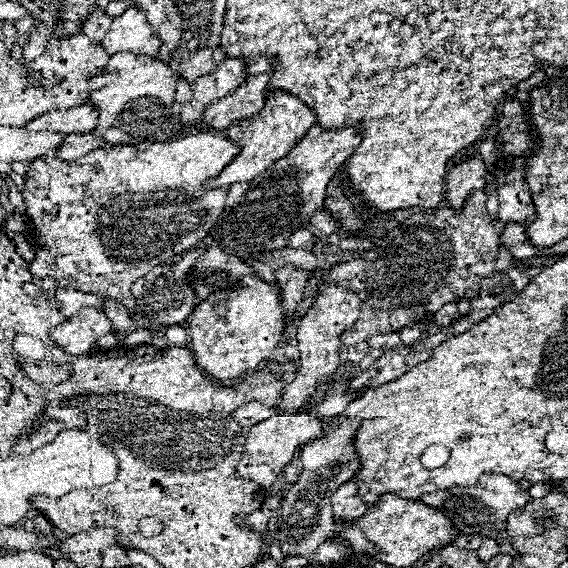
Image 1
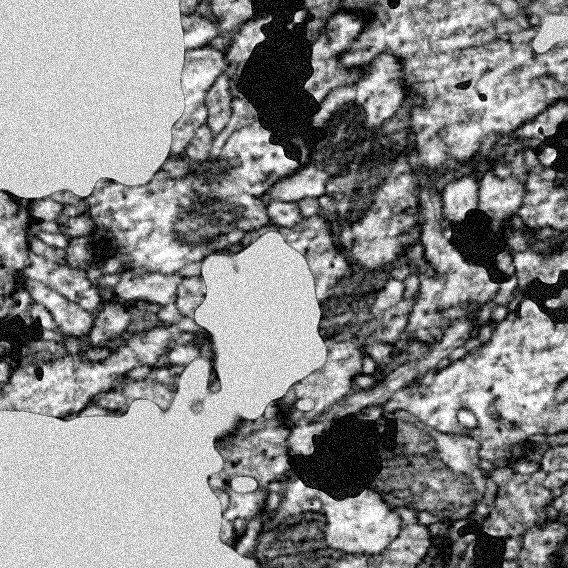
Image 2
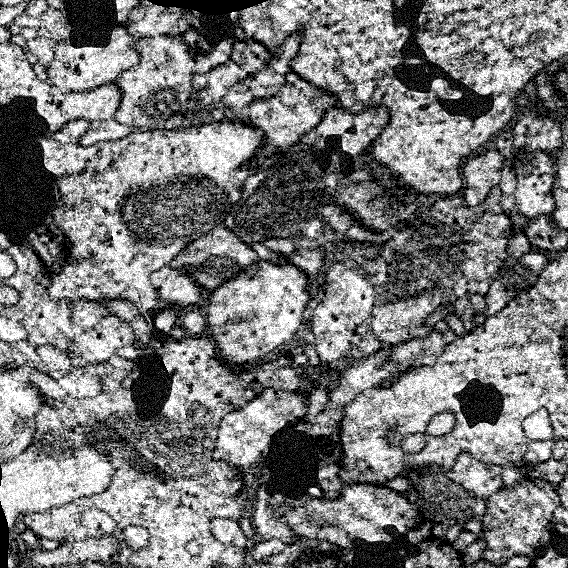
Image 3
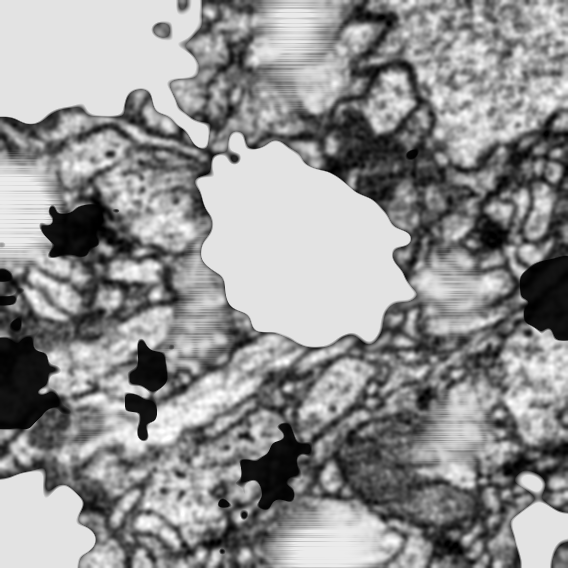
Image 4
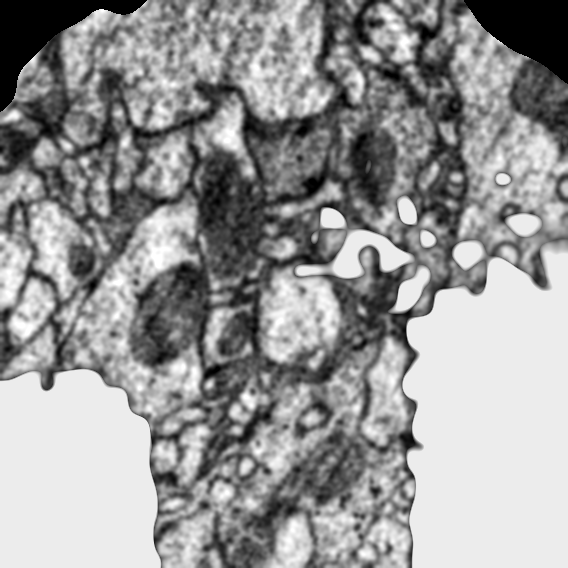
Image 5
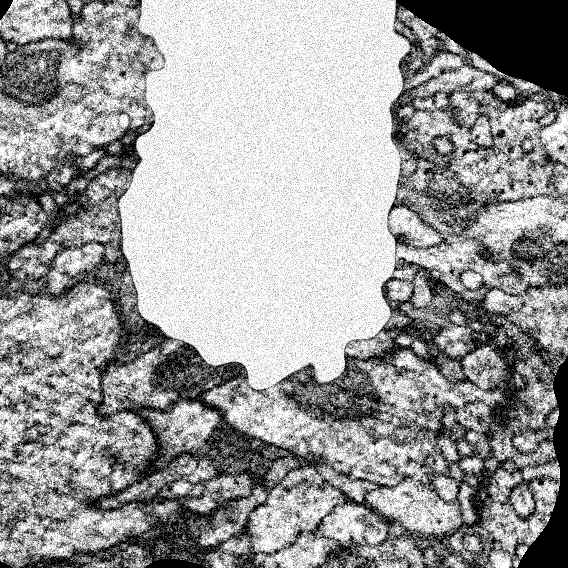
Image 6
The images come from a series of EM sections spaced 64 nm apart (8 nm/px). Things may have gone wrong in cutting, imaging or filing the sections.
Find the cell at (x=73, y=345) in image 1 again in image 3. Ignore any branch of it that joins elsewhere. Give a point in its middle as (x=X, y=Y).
(x=98, y=346)

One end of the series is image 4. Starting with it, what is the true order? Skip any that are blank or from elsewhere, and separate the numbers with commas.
4, 2, 6, 5, 3, 1

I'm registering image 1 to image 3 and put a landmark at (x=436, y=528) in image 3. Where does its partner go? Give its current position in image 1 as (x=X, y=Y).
(x=460, y=541)

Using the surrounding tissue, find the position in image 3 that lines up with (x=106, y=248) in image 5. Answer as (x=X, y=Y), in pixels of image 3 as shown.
(x=190, y=114)

